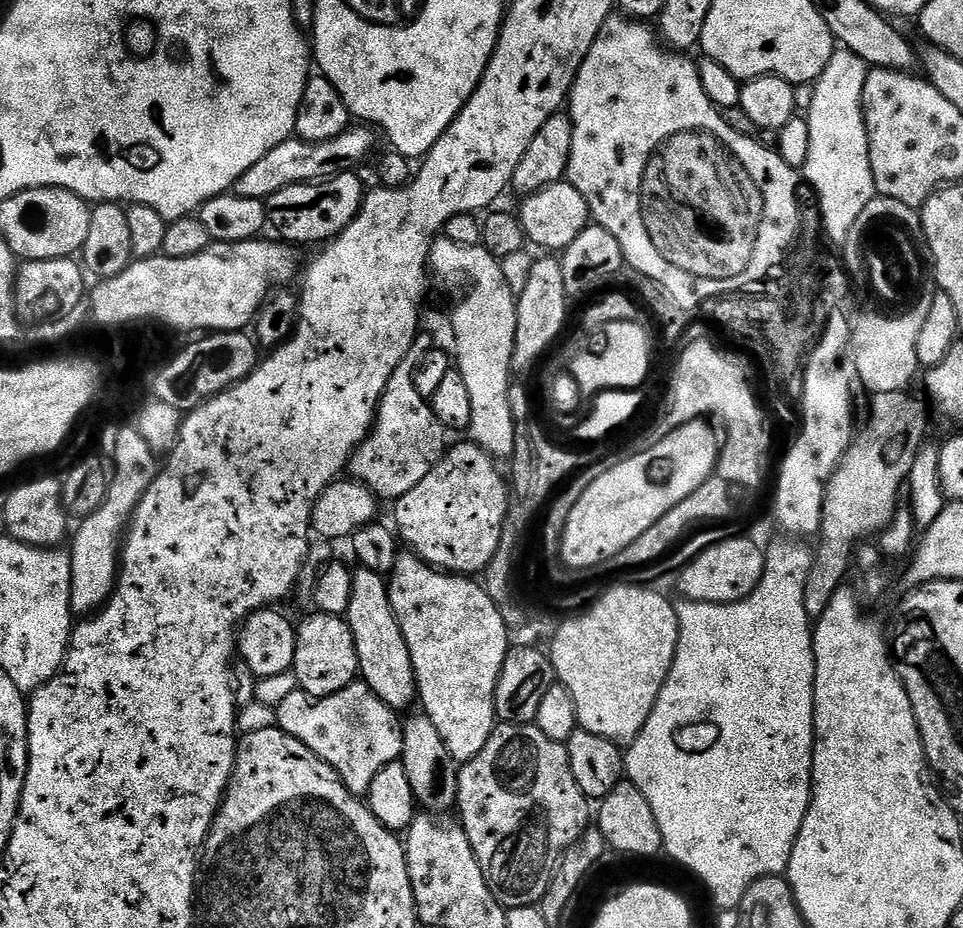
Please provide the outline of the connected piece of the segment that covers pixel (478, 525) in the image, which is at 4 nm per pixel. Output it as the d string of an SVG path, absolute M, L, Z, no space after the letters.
M471 442L460 444L457 448L449 447L441 456L439 462L406 494L401 500L395 501L396 524L395 531L399 539L404 540L409 549L420 559L425 560L434 568L453 574L477 574L483 573L488 564L496 557L496 551L500 545L500 539L504 536L504 530L508 520L508 496L510 488L500 477L500 472L495 468L493 459L487 452L476 447Z

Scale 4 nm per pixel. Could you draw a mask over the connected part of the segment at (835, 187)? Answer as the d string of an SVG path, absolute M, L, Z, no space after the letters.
M840 46L810 88L812 101L806 111L810 126L810 154L806 154L802 176L807 187L809 184L816 191L824 232L836 246L845 244L862 210L866 210L866 206L878 196L874 170L870 170L870 142L862 110L862 86L866 86L869 71L869 65L858 58L858 54Z

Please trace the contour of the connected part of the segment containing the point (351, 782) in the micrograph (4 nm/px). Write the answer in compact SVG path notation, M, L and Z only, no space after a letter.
M354 682L338 690L338 694L322 696L319 699L297 690L287 695L275 710L278 727L286 734L298 738L298 742L305 744L318 759L334 769L340 775L340 781L358 798L367 797L370 782L374 782L374 774L378 774L382 766L399 760L402 754L404 725L397 709L386 706L386 702L382 702L378 694L374 694L374 690L370 690L370 686L363 682Z

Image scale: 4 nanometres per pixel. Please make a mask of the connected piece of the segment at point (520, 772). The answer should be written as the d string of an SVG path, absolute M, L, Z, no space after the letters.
M497 723L480 755L467 761L456 778L458 819L470 846L482 866L490 894L505 908L531 908L539 905L552 881L560 857L589 827L590 801L574 782L565 745L554 742L538 730L535 723Z

